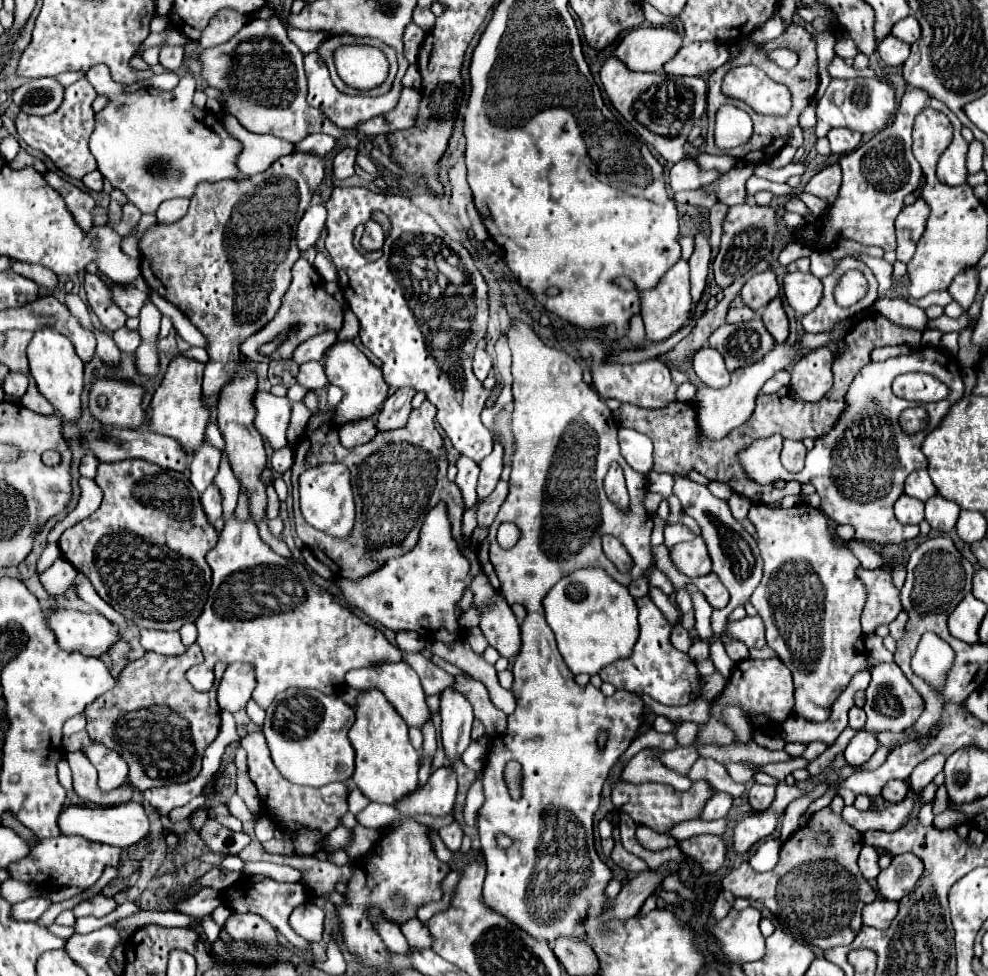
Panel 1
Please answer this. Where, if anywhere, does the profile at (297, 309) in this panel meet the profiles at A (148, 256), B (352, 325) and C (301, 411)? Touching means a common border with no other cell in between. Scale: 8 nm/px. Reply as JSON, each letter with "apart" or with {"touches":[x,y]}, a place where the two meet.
{"A":{"touches":[274,315]},"B":{"touches":[343,320]},"C":"apart"}

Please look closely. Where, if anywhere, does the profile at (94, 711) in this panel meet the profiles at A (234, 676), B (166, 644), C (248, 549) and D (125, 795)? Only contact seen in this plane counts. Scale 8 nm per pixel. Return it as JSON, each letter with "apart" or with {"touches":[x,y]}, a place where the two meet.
{"A":{"touches":[216,689]},"B":{"touches":[167,655]},"C":{"touches":[200,649]},"D":{"touches":[133,784]}}

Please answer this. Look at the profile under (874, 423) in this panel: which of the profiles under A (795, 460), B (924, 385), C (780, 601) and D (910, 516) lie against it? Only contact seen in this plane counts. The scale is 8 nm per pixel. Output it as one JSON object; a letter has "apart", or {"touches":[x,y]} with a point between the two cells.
{"A":{"touches":[785,467]},"B":{"touches":[899,396]},"C":{"touches":[823,513]},"D":{"touches":[896,517]}}

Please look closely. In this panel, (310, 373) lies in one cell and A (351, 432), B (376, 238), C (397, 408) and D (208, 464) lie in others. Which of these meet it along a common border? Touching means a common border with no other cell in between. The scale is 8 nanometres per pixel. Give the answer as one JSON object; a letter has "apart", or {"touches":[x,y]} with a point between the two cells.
{"A":"apart","B":"apart","C":"apart","D":"apart"}

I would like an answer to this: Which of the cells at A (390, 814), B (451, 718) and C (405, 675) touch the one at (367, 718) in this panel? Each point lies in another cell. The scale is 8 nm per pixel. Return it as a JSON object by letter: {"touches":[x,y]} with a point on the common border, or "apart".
{"A":{"touches":[382,803]},"B":"apart","C":{"touches":[389,703]}}

